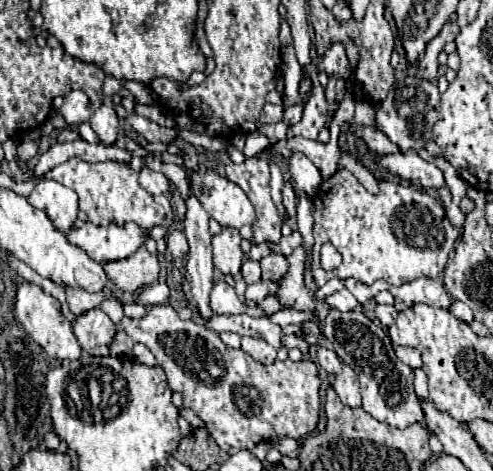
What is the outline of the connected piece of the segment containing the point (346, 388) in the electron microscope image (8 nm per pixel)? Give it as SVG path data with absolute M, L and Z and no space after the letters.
M345 365L341 373L333 381L333 389L339 395L339 399L349 407L361 407L361 393L359 393L359 381L355 371Z

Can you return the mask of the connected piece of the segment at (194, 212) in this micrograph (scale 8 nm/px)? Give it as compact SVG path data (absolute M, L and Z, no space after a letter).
M191 195L187 201L187 217L183 231L189 241L187 253L187 273L191 277L191 295L195 307L203 319L211 319L215 313L209 307L209 291L213 289L213 261L211 261L211 233L209 233L209 215L201 203Z

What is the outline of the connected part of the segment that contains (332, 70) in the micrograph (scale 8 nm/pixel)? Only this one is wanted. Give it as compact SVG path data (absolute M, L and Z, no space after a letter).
M334 44L317 65L317 71L325 71L327 75L335 75L337 79L347 80L350 77L350 65L344 47Z

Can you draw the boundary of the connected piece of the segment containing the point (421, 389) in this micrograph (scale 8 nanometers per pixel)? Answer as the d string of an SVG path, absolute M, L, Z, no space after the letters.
M415 369L415 391L421 399L427 399L427 375L421 369Z

